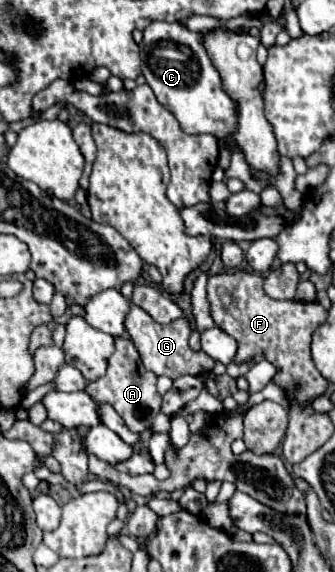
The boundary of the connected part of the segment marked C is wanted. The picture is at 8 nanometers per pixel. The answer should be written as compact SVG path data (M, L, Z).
M153 21L143 31L141 41L141 71L147 79L147 85L153 89L157 101L167 107L179 121L181 129L189 135L201 135L209 133L215 135L219 141L223 141L231 149L231 165L225 171L225 177L237 177L243 181L245 189L261 193L269 185L269 175L263 175L263 171L253 169L239 145L233 143L233 133L237 131L237 103L223 91L223 81L215 65L211 63L211 57L207 55L207 49L203 47L203 35L195 33L183 27L181 23L167 23L167 21Z

